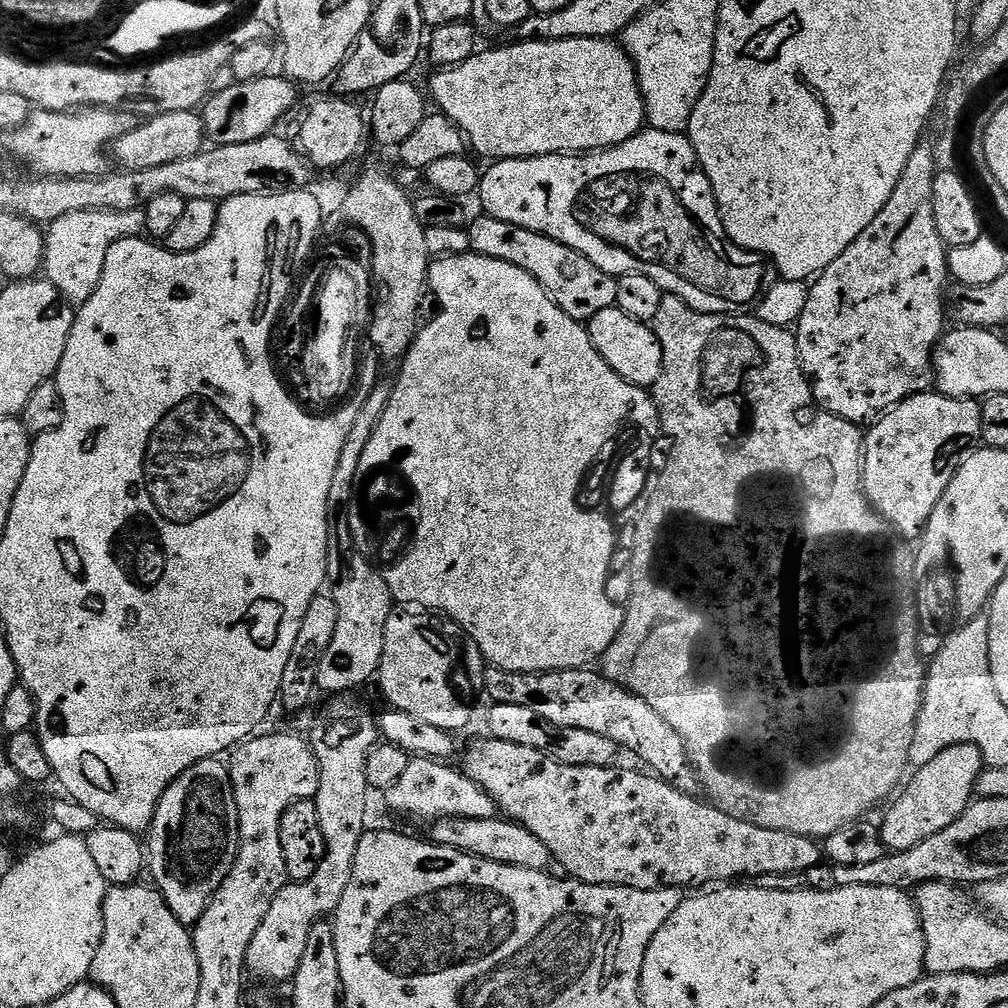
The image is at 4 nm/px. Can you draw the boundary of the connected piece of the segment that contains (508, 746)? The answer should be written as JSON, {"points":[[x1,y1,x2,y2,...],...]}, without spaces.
{"points":[[491,738,478,741,465,754,462,763,464,775,490,794,499,811,507,819,515,820,530,830,534,838,542,838,553,861,557,865,560,863,571,879,581,880,583,884,615,884,634,890,688,890,691,884,712,886,717,882,739,881,736,880,739,876,797,876,819,868,822,863,821,845,811,836,790,834,786,830,766,830,726,814,711,802,703,804,687,796,684,788,676,788,655,774,647,771,619,772,618,769,616,766,566,766,538,750,530,750,530,746,514,746,514,742]]}

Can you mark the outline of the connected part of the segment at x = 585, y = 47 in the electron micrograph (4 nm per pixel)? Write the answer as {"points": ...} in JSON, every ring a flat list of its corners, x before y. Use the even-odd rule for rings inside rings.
{"points":[[584,37,584,38,570,38,569,40,521,40,519,42,511,42,505,48,492,48,489,52,484,52,484,50,477,51,475,56,472,56,466,62,461,64,453,64,451,68,440,68,436,70,436,73,432,76,432,96,436,99,436,104,441,113,447,116,448,119,453,120,456,127,464,133,467,143,480,156,492,156,493,161,498,160,523,160,530,156,559,156,561,154,591,154,597,150,603,150,605,148,613,148,618,146,622,142,626,142,630,138,634,138,646,124,646,113,644,111,644,95,640,89,640,77,636,74,636,66,632,62,632,57,629,56,628,51,626,51,623,46,621,46,615,39,600,39,598,37]]}

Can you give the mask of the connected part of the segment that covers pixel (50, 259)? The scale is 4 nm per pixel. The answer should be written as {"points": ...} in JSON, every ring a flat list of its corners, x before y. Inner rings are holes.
{"points":[[78,210,62,214,47,225,44,238,43,275,69,302,89,300,100,284,106,266,106,254,114,242,127,236,140,236,145,231,143,211,104,212,103,210]]}

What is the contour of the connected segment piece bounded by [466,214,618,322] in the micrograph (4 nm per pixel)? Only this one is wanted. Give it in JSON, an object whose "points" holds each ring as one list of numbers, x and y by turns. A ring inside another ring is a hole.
{"points":[[477,215,476,221,467,225,471,251,477,256,489,256,502,262,510,262,526,274,530,274,544,287,546,294,566,315,581,322,587,322,598,314,598,310,616,307,618,298,617,277,607,276,601,268,594,266,582,254,568,248,549,236,502,222,493,216]]}

